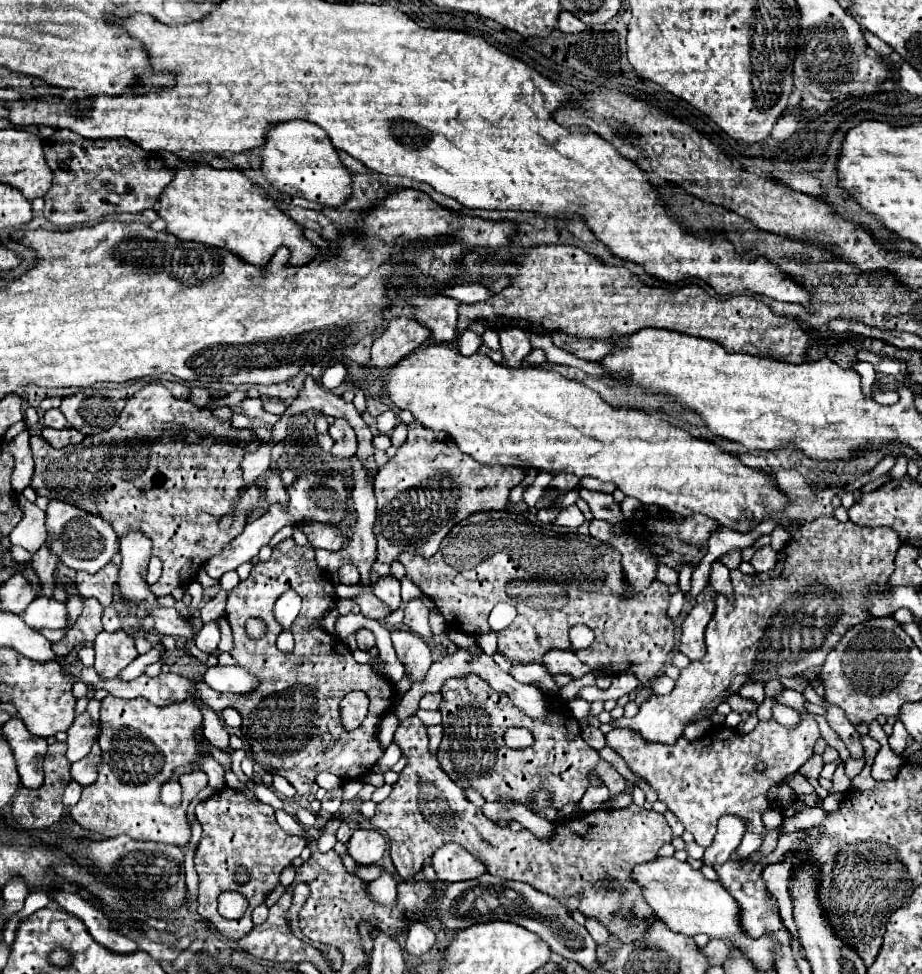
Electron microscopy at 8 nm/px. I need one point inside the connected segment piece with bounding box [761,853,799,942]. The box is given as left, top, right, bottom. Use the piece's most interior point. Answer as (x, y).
(776, 876)

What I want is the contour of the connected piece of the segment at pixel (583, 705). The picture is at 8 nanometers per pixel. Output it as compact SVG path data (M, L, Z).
M575 695L575 699L569 701L569 711L571 711L573 717L577 717L577 719L589 719L591 725L599 727L599 721L593 715L589 715L589 703L583 697Z

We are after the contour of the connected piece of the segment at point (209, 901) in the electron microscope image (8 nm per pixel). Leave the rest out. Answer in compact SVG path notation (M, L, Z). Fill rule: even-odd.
M231 789L215 791L209 799L201 801L195 809L197 821L203 827L203 835L199 841L199 847L195 851L195 869L199 875L199 915L215 925L215 929L223 937L241 939L251 931L251 911L265 901L265 897L279 885L281 871L291 865L295 857L301 855L305 847L305 839L287 835L281 831L281 827L275 821L275 809L259 803L253 805L243 793L235 793ZM239 867L245 867L249 881L237 883L235 871ZM223 891L239 891L247 897L249 907L241 919L225 919L217 913L217 897Z

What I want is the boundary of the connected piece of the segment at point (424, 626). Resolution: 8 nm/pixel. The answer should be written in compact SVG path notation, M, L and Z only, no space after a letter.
M409 599L409 601L403 601L403 613L405 613L405 619L403 623L419 633L421 637L429 637L431 635L431 629L429 629L429 609L425 607L425 603L421 599Z

